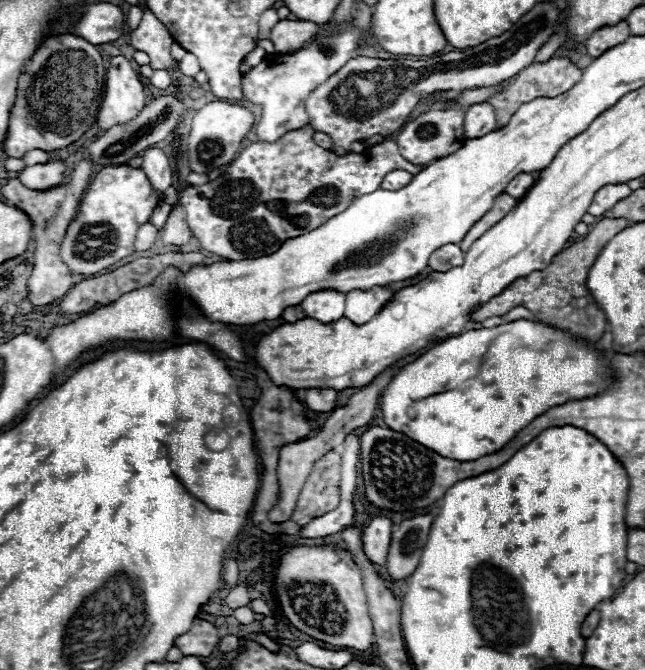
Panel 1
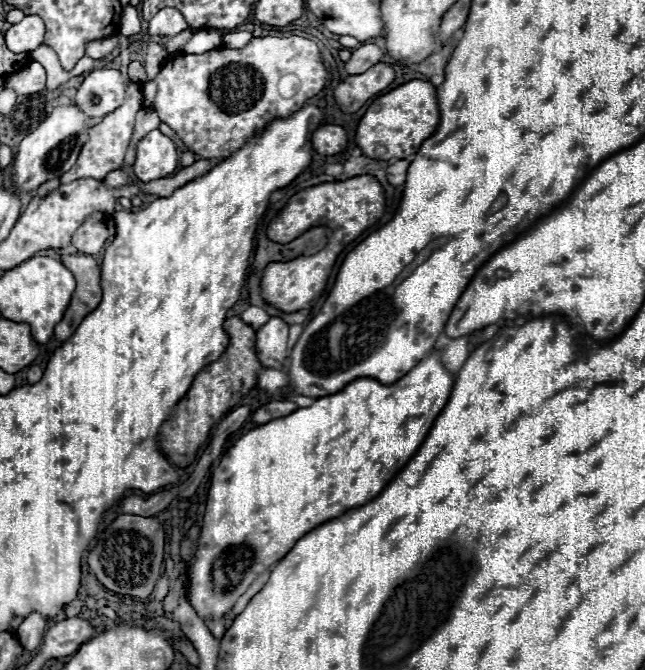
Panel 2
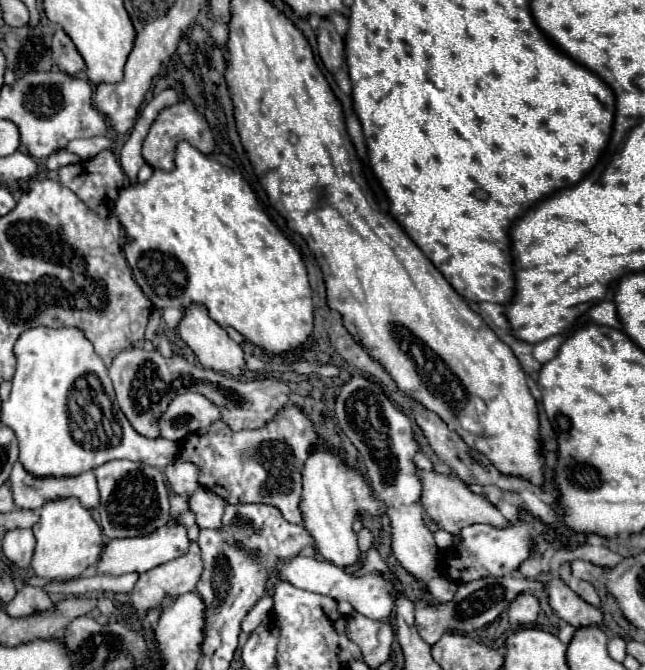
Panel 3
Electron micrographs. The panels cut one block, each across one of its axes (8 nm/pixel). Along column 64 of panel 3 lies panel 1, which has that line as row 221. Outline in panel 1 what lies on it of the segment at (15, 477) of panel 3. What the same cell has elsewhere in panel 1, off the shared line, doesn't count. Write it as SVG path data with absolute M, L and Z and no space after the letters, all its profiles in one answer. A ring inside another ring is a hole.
M508 194L496 196L494 198L494 206L490 208L490 212L486 212L486 216L482 216L482 220L478 220L478 224L474 224L470 228L470 232L464 236L464 240L460 242L462 252L468 252L468 248L474 244L474 240L478 240L488 228L492 228L498 220L502 220L516 204L518 204L518 200L512 198L512 196L508 196Z

